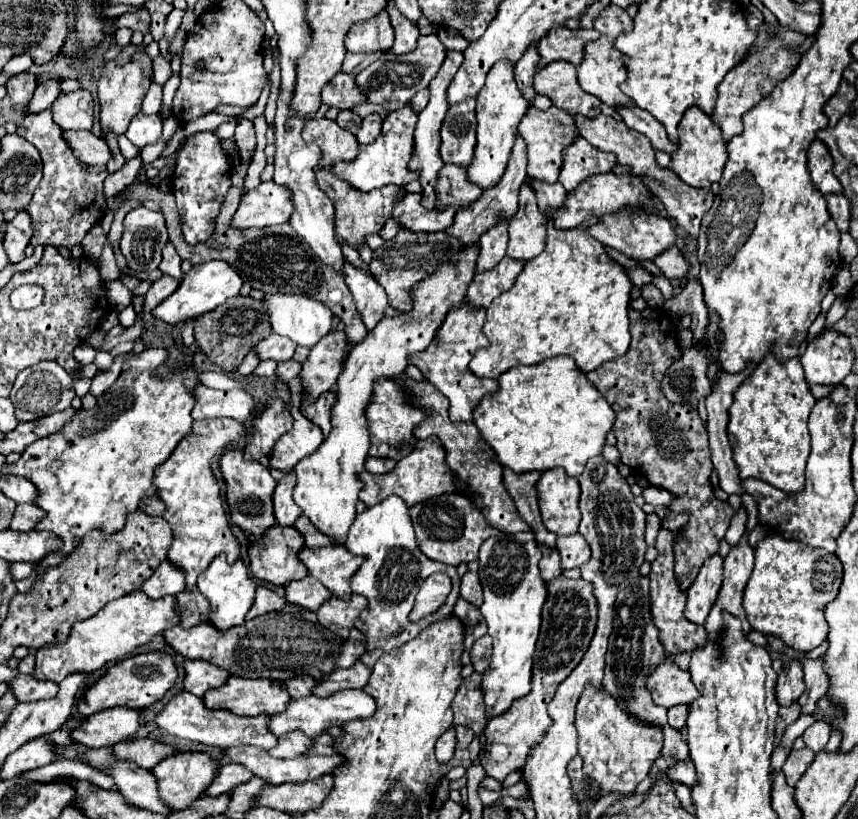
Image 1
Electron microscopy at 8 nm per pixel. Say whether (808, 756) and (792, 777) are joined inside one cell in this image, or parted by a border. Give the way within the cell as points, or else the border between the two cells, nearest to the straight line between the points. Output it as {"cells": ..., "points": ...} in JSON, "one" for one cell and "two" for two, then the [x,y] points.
{"cells":"one","points":[[795,765]]}

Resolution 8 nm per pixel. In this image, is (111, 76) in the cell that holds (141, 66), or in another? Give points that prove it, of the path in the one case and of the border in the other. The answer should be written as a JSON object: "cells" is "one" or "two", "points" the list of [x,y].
{"cells":"one","points":[[126,71]]}

